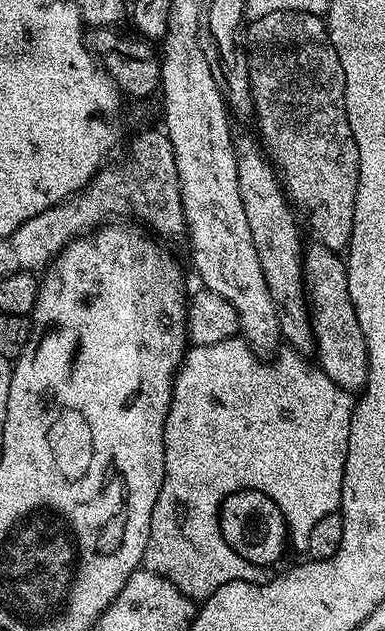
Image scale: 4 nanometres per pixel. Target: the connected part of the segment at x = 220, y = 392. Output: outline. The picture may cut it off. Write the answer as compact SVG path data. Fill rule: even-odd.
M233 336L228 341L218 341L212 345L197 345L188 348L175 374L175 384L171 387L171 406L163 424L165 475L161 483L161 491L157 495L157 503L151 512L151 526L143 556L143 565L150 573L156 573L173 582L184 595L196 603L206 601L209 595L213 595L213 591L217 591L217 587L221 587L225 583L244 581L254 585L264 585L273 576L270 568L254 565L241 559L241 555L234 553L229 547L229 543L225 543L219 526L219 506L230 493L235 493L238 489L270 489L272 493L277 489L319 489L319 493L331 493L331 505L336 509L340 508L340 504L335 502L335 493L343 496L343 472L345 471L345 459L349 447L349 427L351 426L351 416L355 410L355 401L348 390L342 389L337 383L333 383L333 379L329 379L322 369L318 367L310 369L303 362L306 360L294 349L283 347L275 355L275 362L272 365L262 365L255 358L258 356L253 352L251 346L238 336Z

